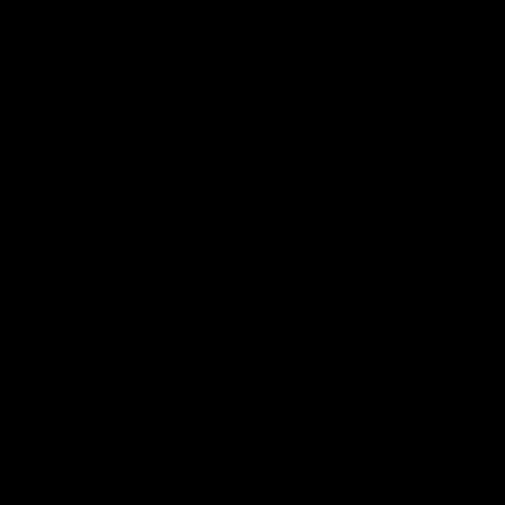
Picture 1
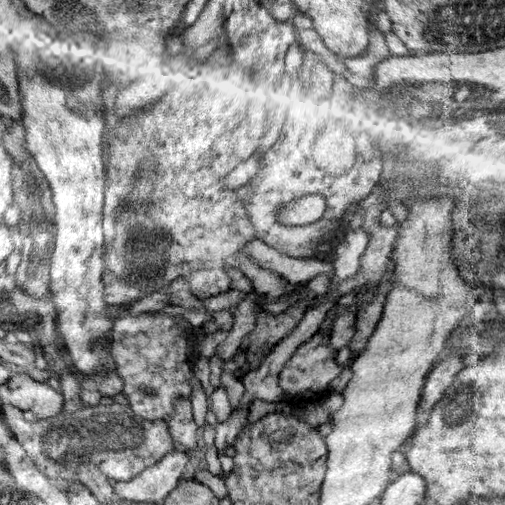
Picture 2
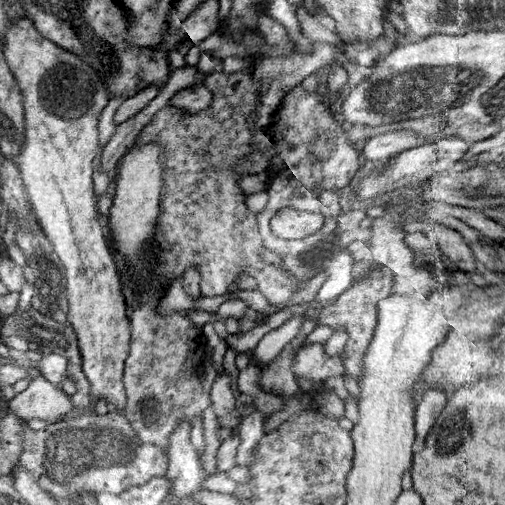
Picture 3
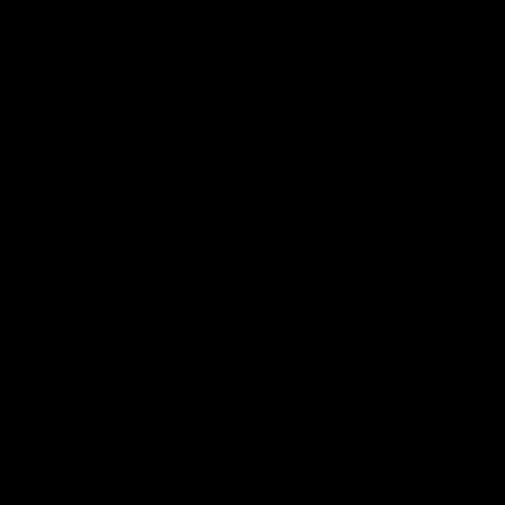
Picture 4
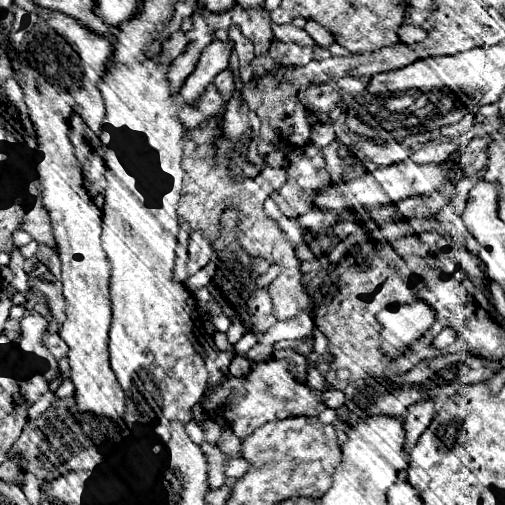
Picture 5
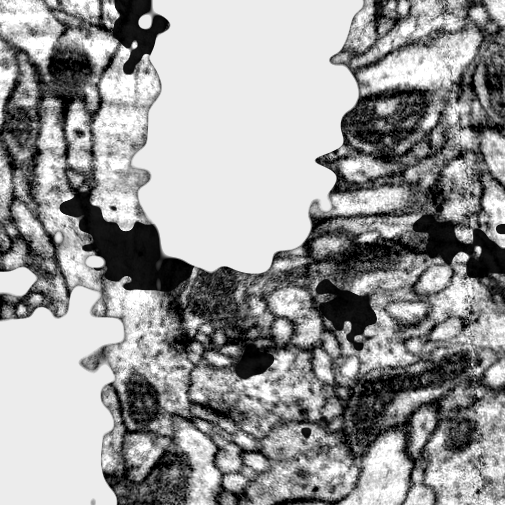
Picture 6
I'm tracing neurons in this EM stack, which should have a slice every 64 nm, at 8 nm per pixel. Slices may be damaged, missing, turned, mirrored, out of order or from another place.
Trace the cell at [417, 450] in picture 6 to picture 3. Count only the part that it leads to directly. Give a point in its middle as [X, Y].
[431, 405]

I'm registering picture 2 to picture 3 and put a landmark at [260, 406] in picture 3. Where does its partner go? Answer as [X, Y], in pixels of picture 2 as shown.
[250, 405]

